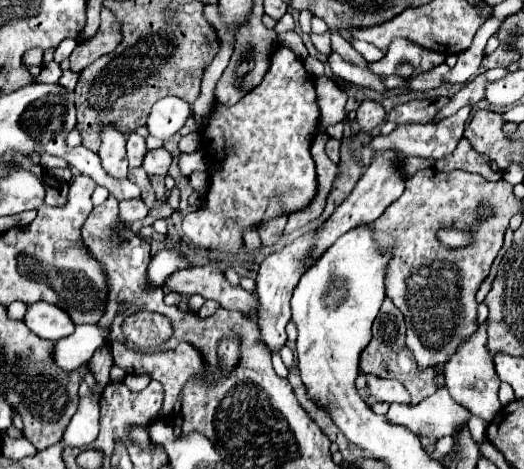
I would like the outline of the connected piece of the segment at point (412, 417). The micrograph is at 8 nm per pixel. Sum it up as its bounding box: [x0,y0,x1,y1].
[386,387,470,439]

